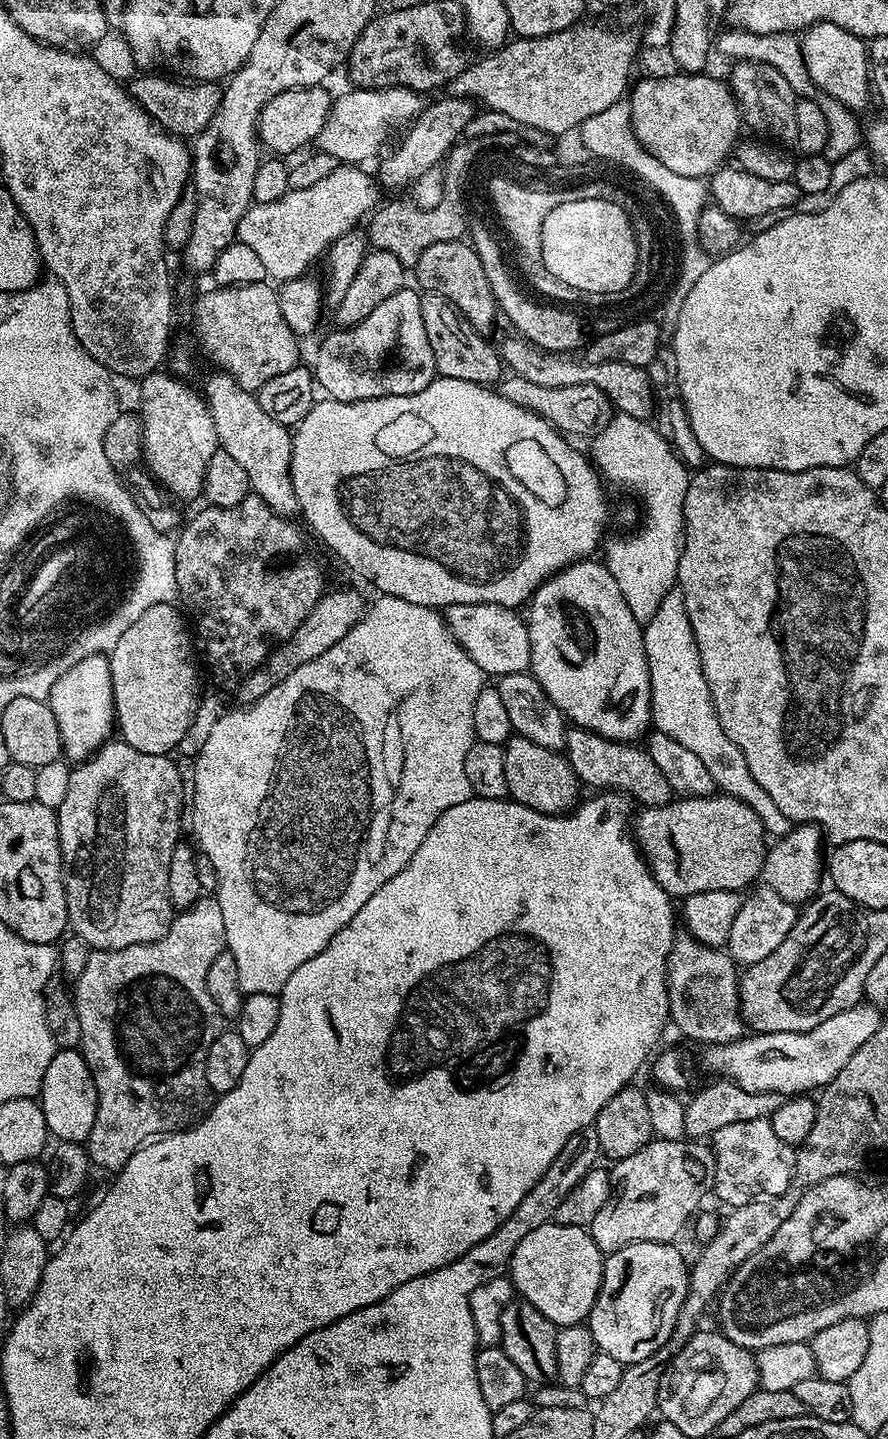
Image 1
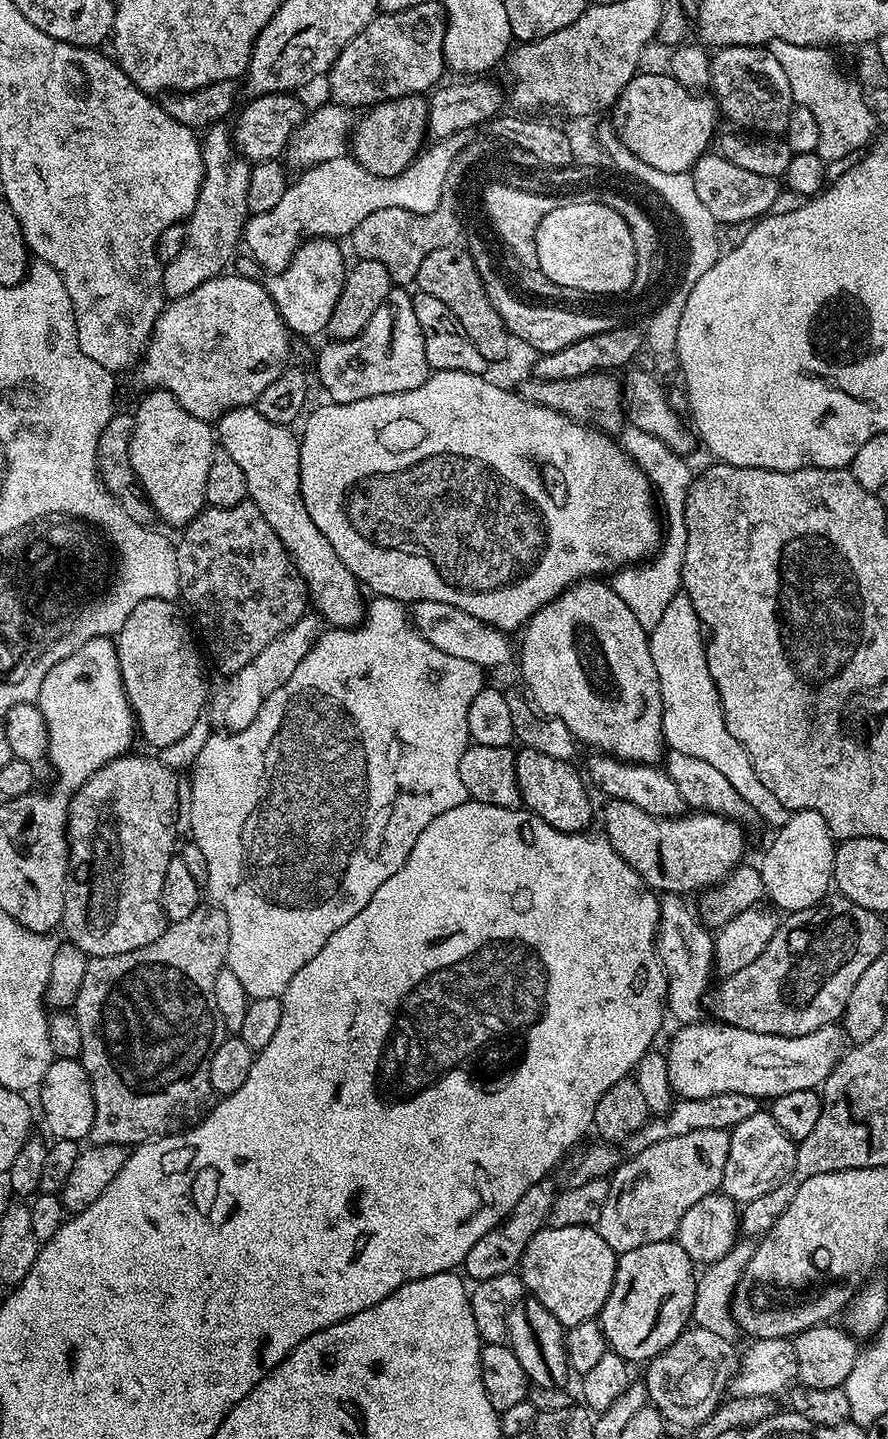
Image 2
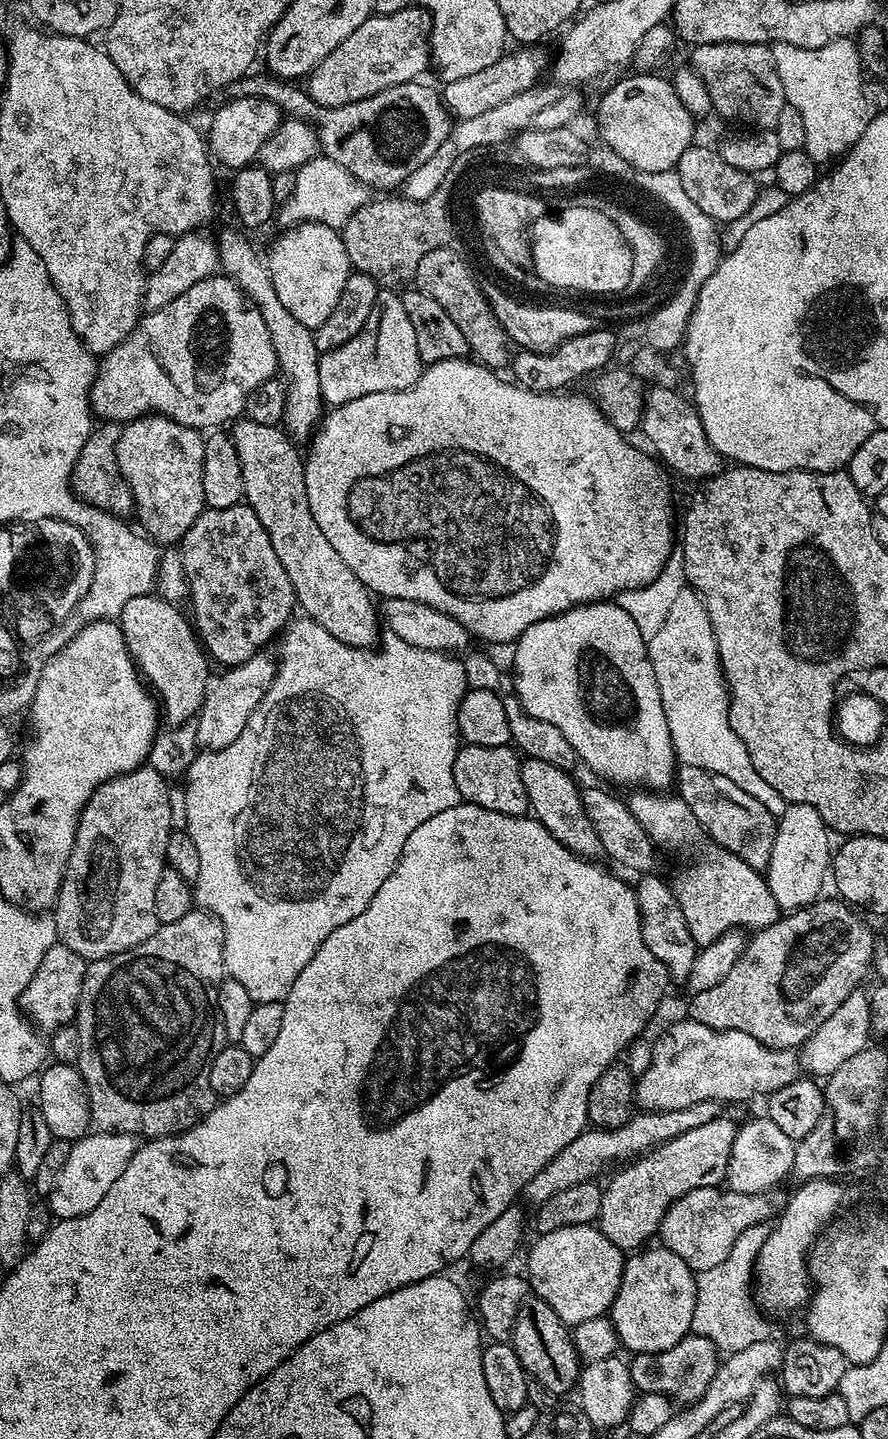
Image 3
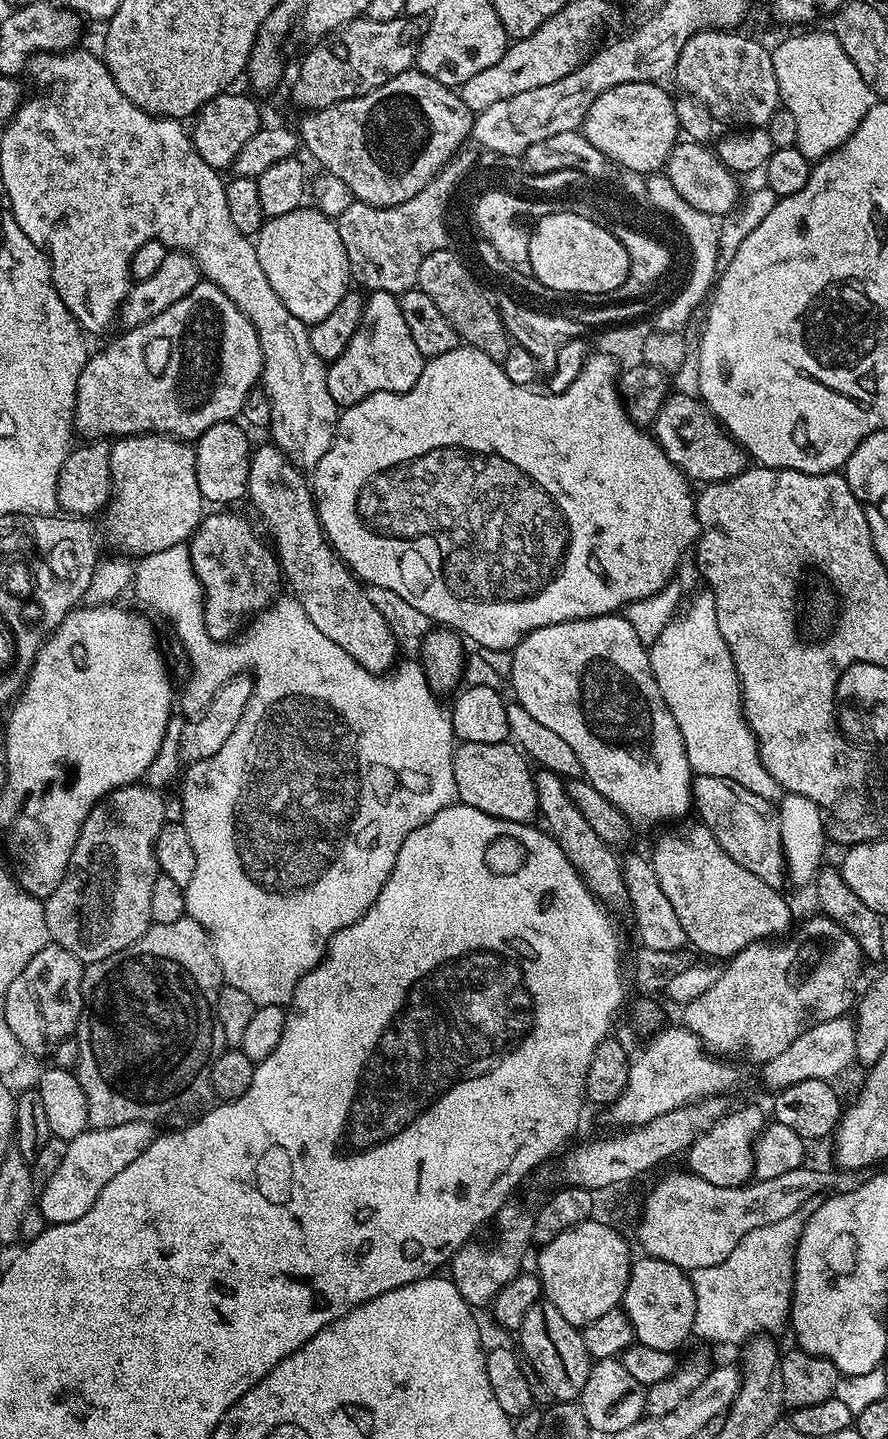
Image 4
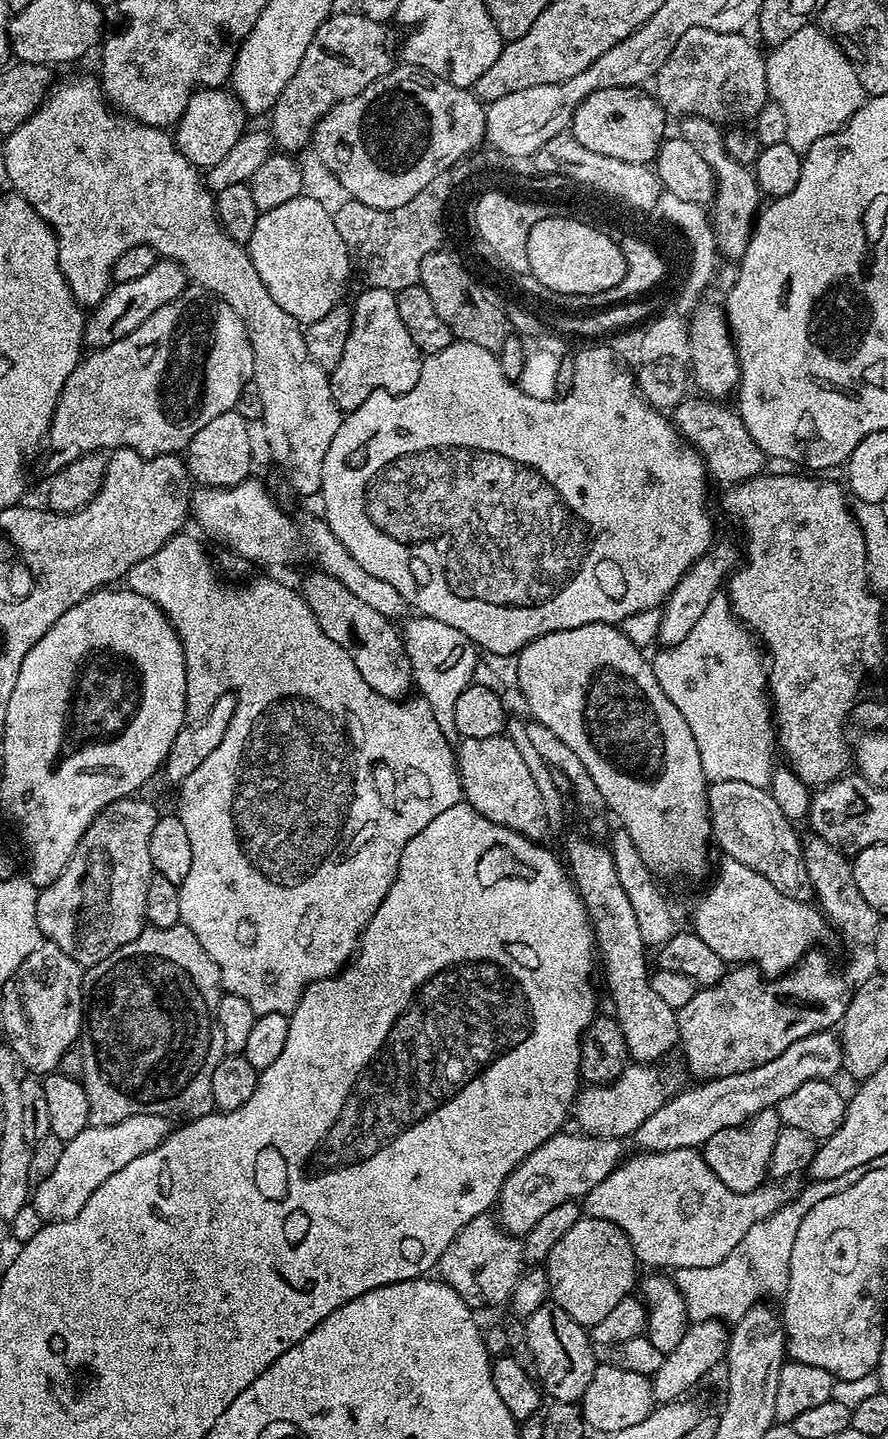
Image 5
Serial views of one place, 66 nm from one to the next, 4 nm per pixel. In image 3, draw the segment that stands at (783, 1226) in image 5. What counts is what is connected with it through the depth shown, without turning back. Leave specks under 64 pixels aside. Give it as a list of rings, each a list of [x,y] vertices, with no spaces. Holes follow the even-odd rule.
[[[763,1224],[750,1226],[735,1239],[730,1254],[718,1266],[696,1272],[692,1332],[702,1338],[710,1338],[721,1353],[746,1350],[746,1346],[754,1346],[754,1342],[766,1342],[777,1335],[776,1328],[772,1325],[775,1323],[760,1310],[753,1292],[756,1259],[769,1233],[769,1229]]]

